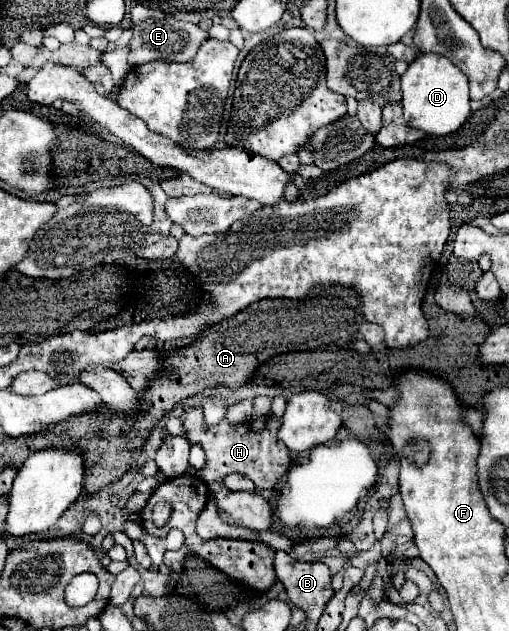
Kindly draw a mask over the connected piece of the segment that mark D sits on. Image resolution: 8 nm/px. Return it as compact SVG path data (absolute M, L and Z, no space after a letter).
M419 53L415 61L409 63L407 71L401 77L401 93L407 123L435 137L457 131L471 113L467 77L447 57L437 53Z

